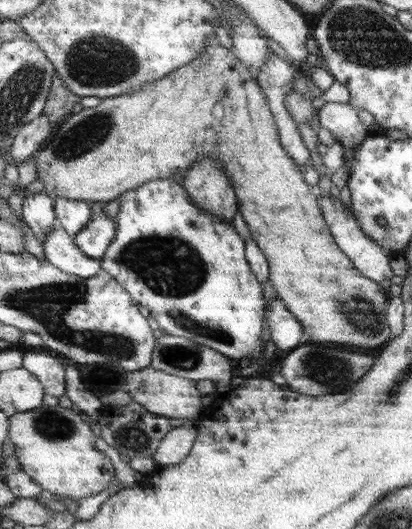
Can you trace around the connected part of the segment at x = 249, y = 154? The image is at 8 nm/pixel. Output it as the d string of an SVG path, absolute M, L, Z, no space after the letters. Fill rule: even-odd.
M211 38L206 45L206 50L200 58L186 66L180 67L173 73L167 75L167 79L159 79L159 83L151 82L134 92L123 93L123 95L103 98L98 106L85 108L77 114L71 114L55 133L53 143L47 149L39 150L37 155L37 179L42 179L45 188L53 189L53 199L64 197L67 199L85 200L90 203L101 202L103 204L114 199L119 199L121 194L137 189L144 183L155 181L156 179L169 179L175 173L185 173L190 170L197 162L207 157L219 159L220 167L230 176L231 183L234 184L238 194L239 214L253 235L253 240L259 244L261 252L265 254L270 264L270 281L277 290L277 298L280 298L290 308L291 313L303 324L309 337L309 342L321 345L338 345L342 348L351 350L359 349L366 352L380 352L392 340L392 329L387 324L387 303L390 296L381 289L374 280L367 278L355 267L355 263L339 248L335 242L334 235L331 233L326 216L322 212L322 207L318 202L318 196L313 191L311 185L303 179L303 172L300 165L290 156L289 151L282 146L281 135L279 135L278 124L274 120L274 112L270 110L266 92L259 85L250 67L240 61L234 52L227 47L223 47L216 38Z

